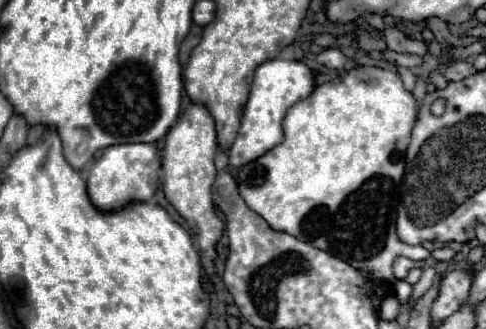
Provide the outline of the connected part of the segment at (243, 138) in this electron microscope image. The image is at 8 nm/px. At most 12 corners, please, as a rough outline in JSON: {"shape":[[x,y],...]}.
{"shape":[[302,61],[256,67],[232,167],[284,139],[284,113],[314,91]]}

